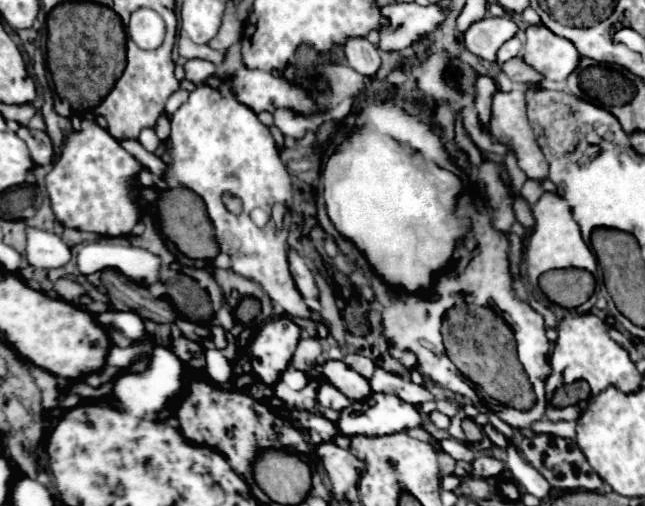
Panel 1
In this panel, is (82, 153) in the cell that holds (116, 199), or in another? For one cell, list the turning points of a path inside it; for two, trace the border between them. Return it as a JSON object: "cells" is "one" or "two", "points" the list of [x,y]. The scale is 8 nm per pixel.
{"cells":"one","points":[[114,188],[86,171]]}

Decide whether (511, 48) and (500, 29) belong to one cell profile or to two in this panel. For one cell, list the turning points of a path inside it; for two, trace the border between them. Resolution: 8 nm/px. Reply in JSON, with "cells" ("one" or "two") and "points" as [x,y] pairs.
{"cells":"two","points":[[497,62],[498,49],[500,49],[500,47],[504,43],[506,43],[506,41],[513,39],[517,35],[520,35]]}

